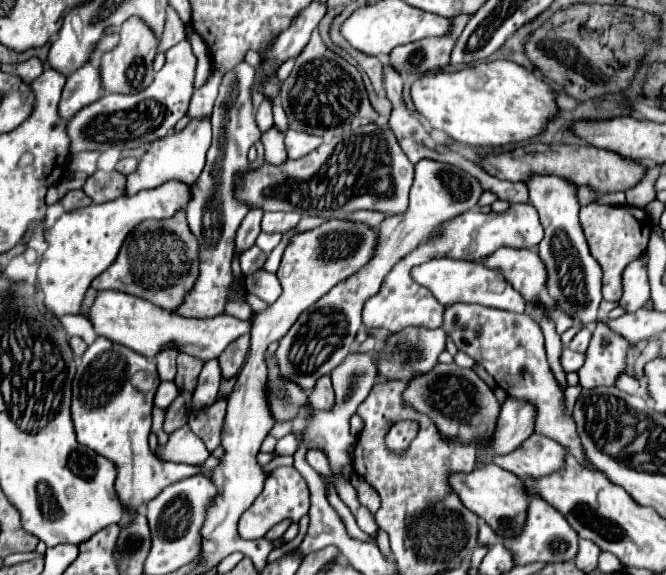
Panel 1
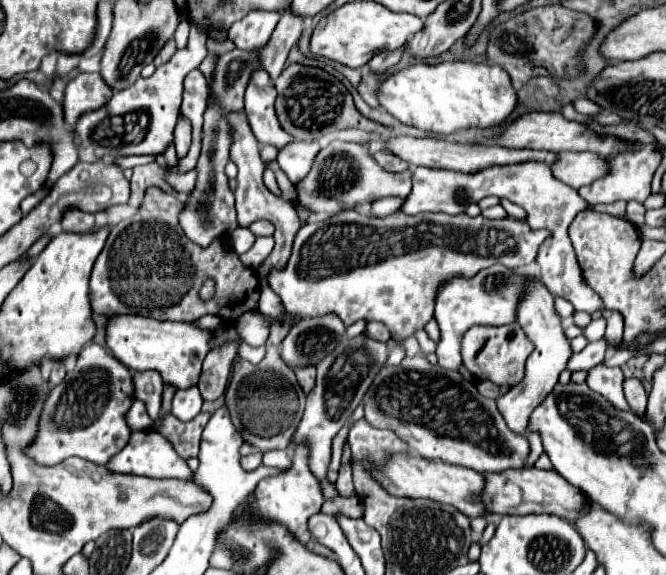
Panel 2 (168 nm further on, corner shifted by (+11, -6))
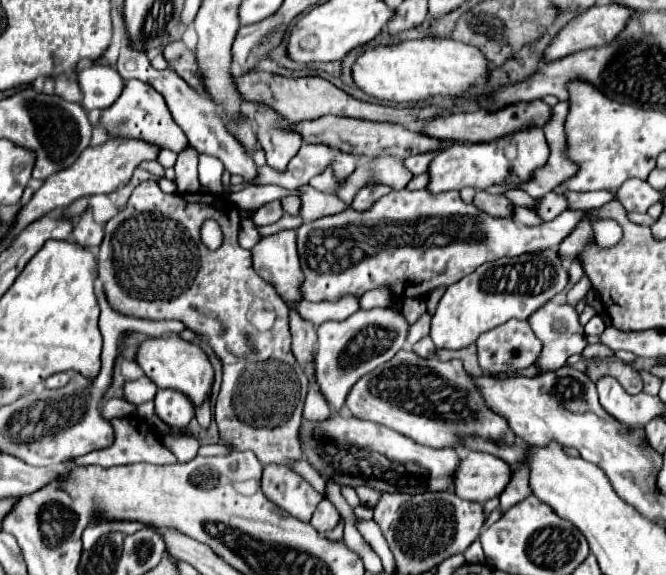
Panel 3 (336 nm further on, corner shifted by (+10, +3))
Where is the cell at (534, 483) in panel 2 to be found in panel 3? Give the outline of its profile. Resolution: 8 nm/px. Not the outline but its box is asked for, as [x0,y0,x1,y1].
[454,452,512,504]

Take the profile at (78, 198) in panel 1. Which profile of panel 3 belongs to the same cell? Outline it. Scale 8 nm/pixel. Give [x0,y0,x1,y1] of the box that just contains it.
[72,208,104,248]

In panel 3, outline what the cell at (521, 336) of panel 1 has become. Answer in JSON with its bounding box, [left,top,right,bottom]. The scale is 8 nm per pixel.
[478,320,542,372]

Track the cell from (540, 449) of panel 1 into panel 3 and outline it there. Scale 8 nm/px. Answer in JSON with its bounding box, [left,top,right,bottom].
[346,348,516,448]

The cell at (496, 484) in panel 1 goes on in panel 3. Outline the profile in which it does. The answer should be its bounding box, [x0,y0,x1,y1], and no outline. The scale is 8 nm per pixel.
[300,414,460,494]

